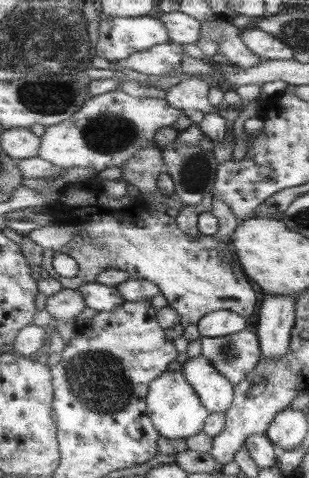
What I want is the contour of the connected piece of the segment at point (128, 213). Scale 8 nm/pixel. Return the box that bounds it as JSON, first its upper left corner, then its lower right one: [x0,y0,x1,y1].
[40,178,259,329]

